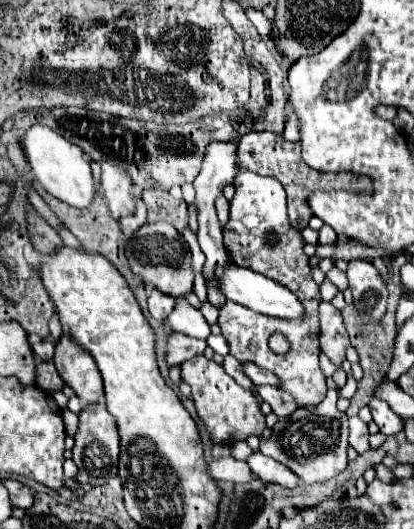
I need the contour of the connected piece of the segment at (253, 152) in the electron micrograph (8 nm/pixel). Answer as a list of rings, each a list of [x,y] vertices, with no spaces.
[[[254,132],[254,134],[242,136],[238,142],[238,164],[240,164],[240,168],[246,168],[260,176],[272,176],[284,186],[284,190],[288,194],[288,218],[290,218],[292,228],[296,228],[296,230],[304,230],[308,226],[308,220],[312,218],[310,206],[306,204],[310,186],[354,188],[354,192],[356,190],[366,192],[366,188],[370,188],[370,184],[366,184],[366,180],[354,180],[354,176],[322,176],[320,172],[314,172],[312,168],[308,168],[304,164],[298,144],[284,142],[280,134],[270,134],[270,132]]]

